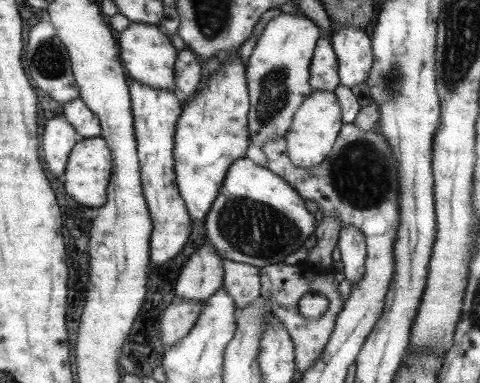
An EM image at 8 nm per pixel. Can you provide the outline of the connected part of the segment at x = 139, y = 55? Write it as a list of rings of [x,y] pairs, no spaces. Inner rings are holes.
[[[131,22],[125,31],[118,33],[117,38],[121,48],[121,59],[124,59],[125,67],[135,81],[141,81],[153,89],[175,91],[175,65],[179,51],[173,46],[168,33],[161,31],[158,25]]]

